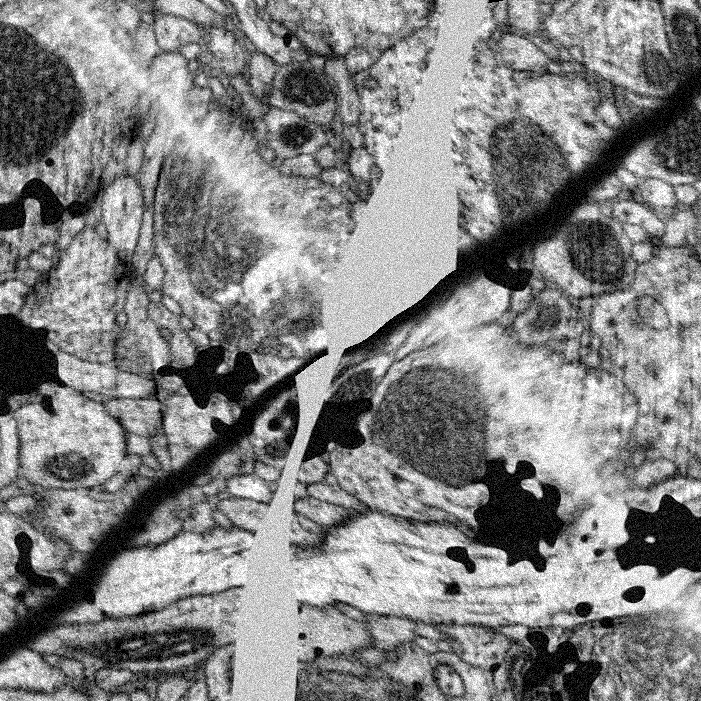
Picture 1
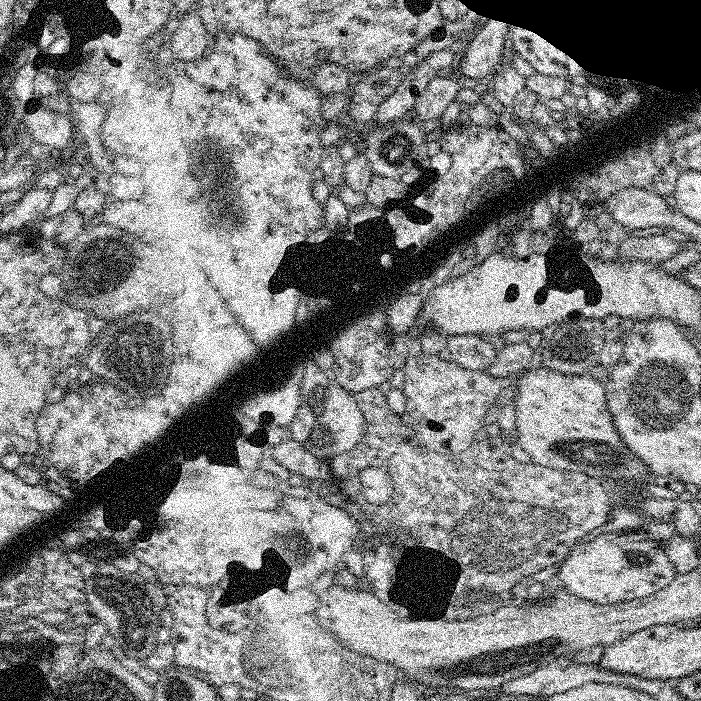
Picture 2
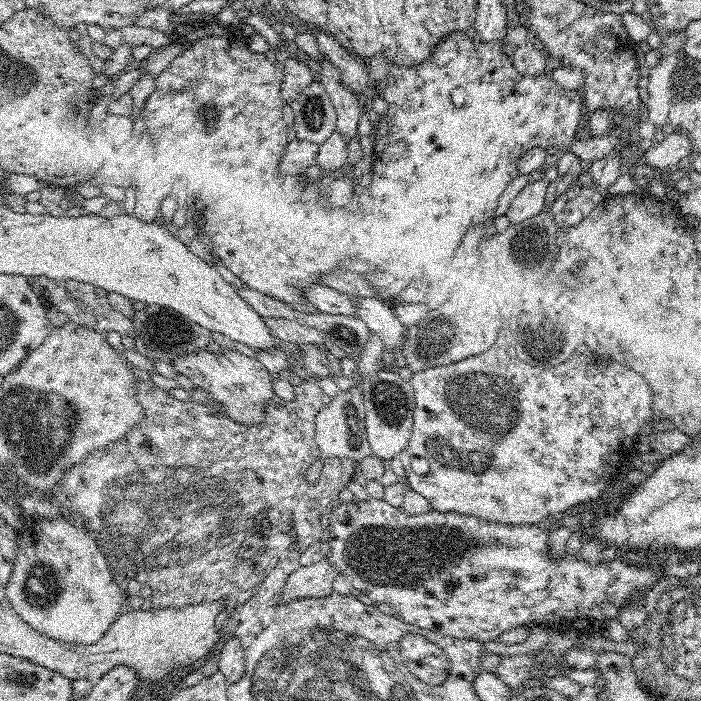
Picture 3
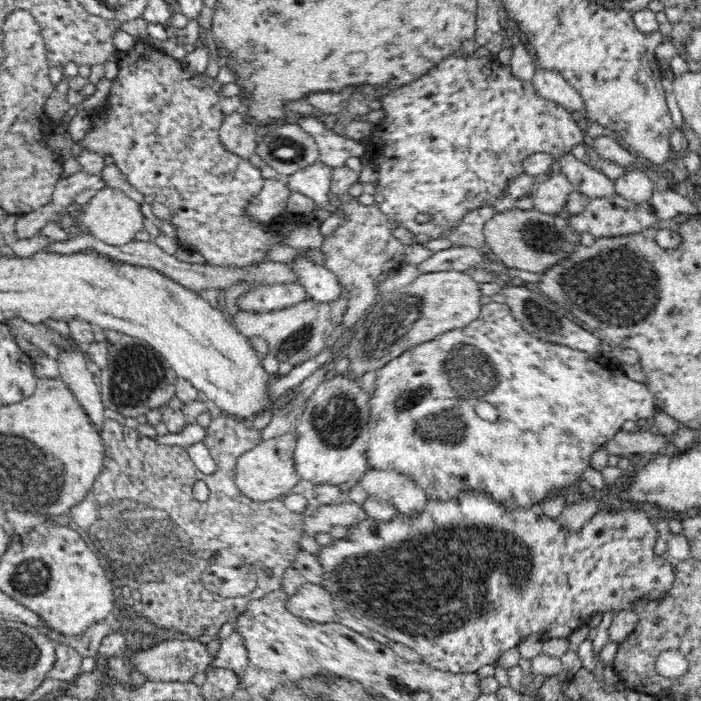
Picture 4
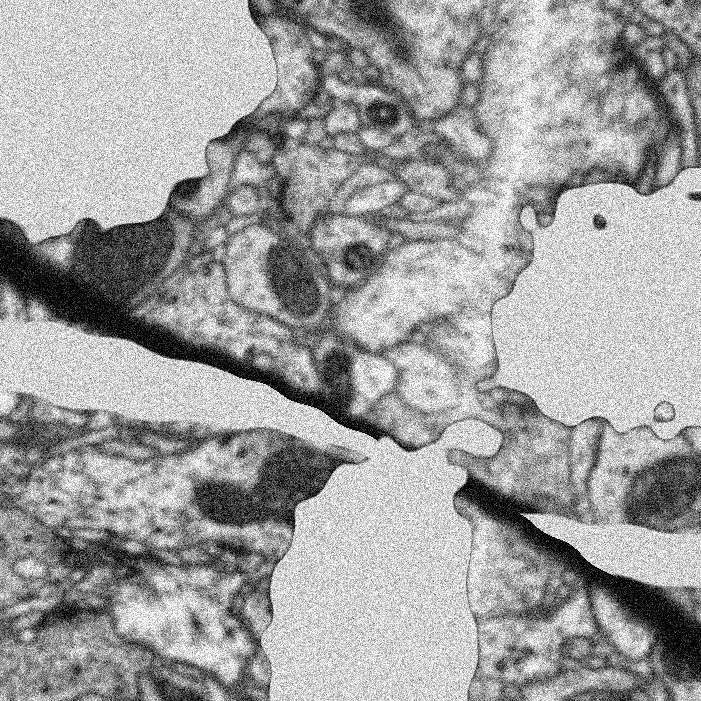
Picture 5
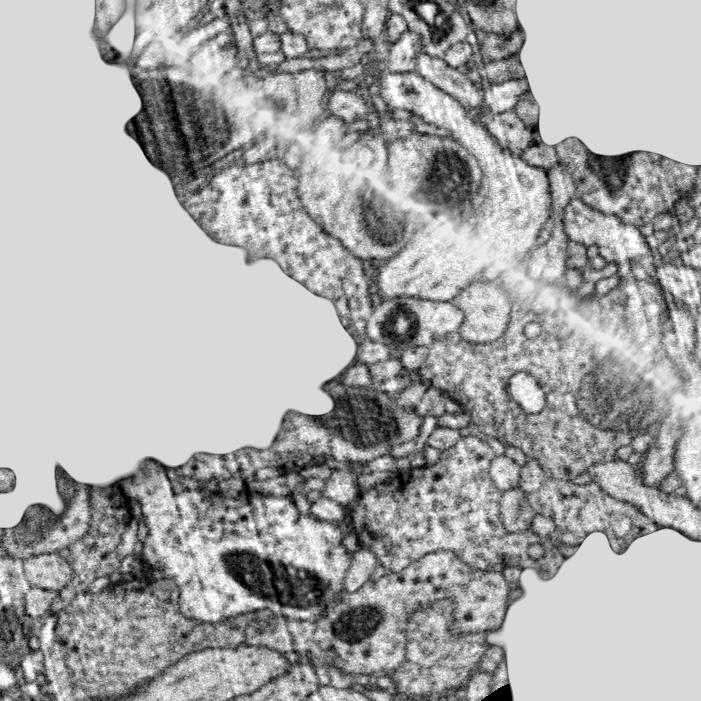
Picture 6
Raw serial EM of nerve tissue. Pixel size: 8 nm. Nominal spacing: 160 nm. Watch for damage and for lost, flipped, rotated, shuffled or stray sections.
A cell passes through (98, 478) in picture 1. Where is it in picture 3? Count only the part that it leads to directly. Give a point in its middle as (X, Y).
(76, 388)

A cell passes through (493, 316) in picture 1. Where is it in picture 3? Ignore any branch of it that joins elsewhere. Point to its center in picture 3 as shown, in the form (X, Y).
(469, 325)

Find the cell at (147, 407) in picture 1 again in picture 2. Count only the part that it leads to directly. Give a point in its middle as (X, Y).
(513, 359)

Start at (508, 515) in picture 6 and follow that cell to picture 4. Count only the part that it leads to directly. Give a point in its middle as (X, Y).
(220, 683)

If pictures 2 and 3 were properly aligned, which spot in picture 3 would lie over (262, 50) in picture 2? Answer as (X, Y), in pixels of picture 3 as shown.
(429, 30)

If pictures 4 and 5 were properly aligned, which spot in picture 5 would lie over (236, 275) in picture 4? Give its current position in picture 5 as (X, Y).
(417, 216)

